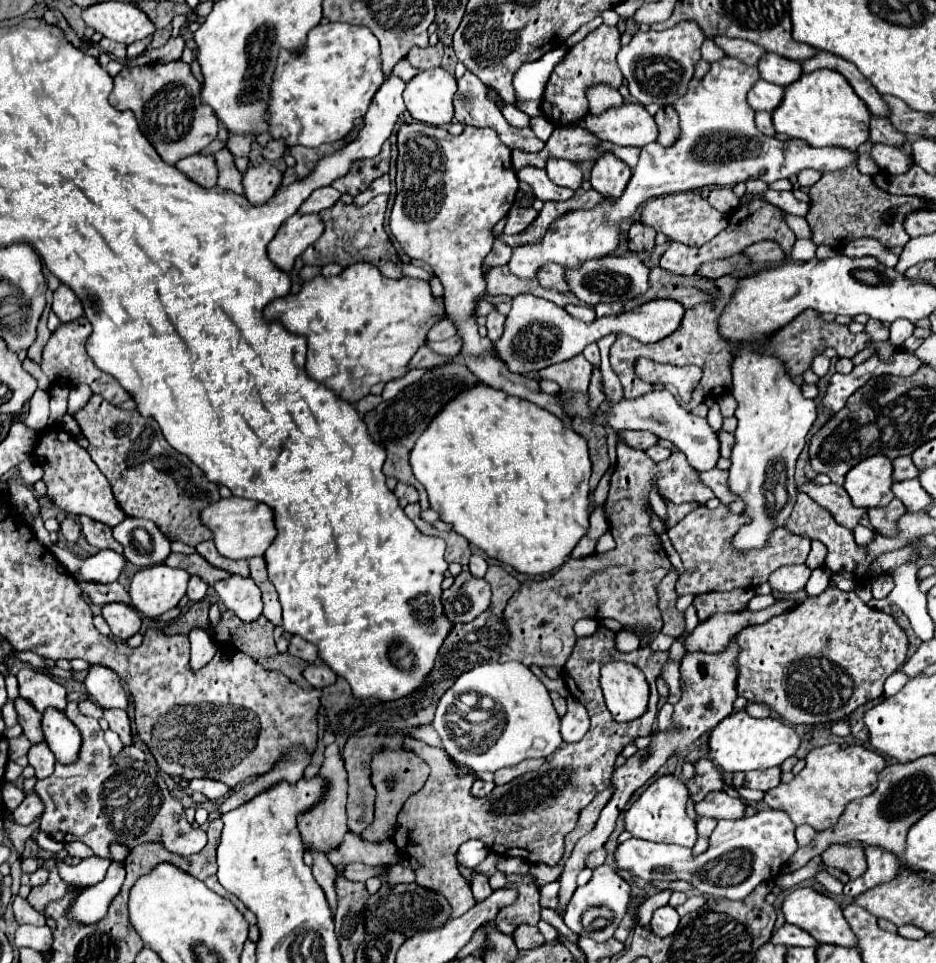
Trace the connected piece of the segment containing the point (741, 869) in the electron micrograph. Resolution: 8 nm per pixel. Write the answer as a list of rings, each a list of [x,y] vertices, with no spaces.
[[[767,808],[753,816],[743,816],[743,820],[717,820],[709,848],[699,856],[691,856],[689,848],[677,844],[657,844],[637,838],[619,844],[613,856],[619,870],[629,870],[643,880],[689,880],[707,896],[743,900],[755,886],[775,878],[797,848],[795,824],[785,812]]]

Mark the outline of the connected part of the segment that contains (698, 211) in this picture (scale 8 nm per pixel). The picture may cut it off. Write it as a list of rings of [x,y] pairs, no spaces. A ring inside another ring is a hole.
[[[691,192],[681,194],[669,194],[653,198],[645,204],[641,222],[653,226],[657,232],[663,232],[667,238],[675,242],[683,242],[687,246],[701,246],[709,242],[713,236],[717,236],[727,226],[727,214],[717,212],[705,198]]]

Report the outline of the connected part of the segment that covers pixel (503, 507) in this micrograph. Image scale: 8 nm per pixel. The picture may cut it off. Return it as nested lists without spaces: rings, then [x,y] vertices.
[[[477,384],[477,388],[469,388],[469,392],[461,392],[461,396],[457,396],[457,400],[449,400],[449,404],[445,404],[445,408],[441,408],[441,412],[429,422],[429,428],[425,428],[425,432],[421,432],[421,436],[417,438],[413,452],[409,456],[409,464],[413,466],[415,478],[425,486],[431,508],[441,514],[443,522],[449,522],[457,534],[465,536],[471,544],[479,546],[487,556],[507,562],[523,574],[537,576],[537,574],[545,574],[545,572],[551,572],[553,568],[561,566],[567,560],[567,556],[571,554],[571,550],[575,548],[575,544],[581,540],[581,536],[589,528],[591,460],[589,460],[589,452],[587,452],[587,442],[577,432],[573,432],[569,426],[565,426],[551,412],[539,408],[537,404],[533,404],[529,400],[521,400],[521,398],[509,396],[507,392],[501,392],[497,388],[489,388],[487,384]]]

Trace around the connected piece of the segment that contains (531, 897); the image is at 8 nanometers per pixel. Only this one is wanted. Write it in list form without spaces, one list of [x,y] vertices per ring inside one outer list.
[[[517,884],[519,890],[519,898],[501,908],[501,912],[495,918],[497,930],[501,930],[503,934],[511,934],[515,930],[515,926],[527,922],[527,924],[537,924],[539,918],[539,888],[535,884],[525,886],[525,884]]]

